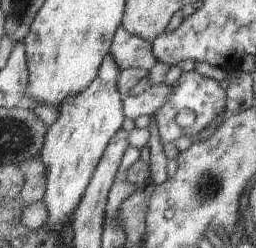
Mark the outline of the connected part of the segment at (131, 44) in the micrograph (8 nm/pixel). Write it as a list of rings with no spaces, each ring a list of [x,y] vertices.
[[[119,24],[115,29],[108,55],[119,70],[143,69],[149,71],[157,61],[151,53],[150,43],[135,35],[129,35]]]

